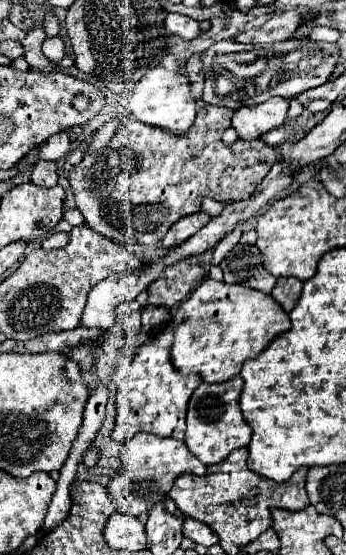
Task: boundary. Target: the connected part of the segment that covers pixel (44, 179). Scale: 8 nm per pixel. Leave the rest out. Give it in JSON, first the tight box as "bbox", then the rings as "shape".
{"bbox":[31,162,57,186],"shape":[[[37,162],[31,182],[35,186],[55,186],[57,184],[57,162]]]}

